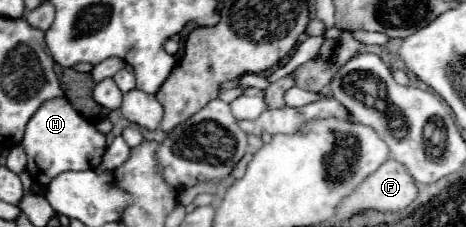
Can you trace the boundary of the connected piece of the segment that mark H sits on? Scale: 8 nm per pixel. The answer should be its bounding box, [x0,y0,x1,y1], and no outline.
[22,98,106,186]

